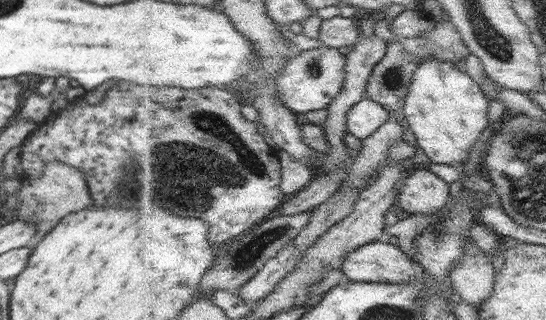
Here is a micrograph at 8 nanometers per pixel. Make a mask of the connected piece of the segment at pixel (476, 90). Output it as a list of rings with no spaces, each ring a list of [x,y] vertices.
[[[434,57],[427,58],[417,69],[413,80],[405,109],[402,112],[411,129],[414,131],[418,145],[434,163],[447,163],[458,169],[463,169],[465,163],[480,157],[484,148],[479,139],[483,131],[489,127],[489,107],[492,99],[485,93],[482,85],[465,71],[461,71],[455,62],[440,60]]]

